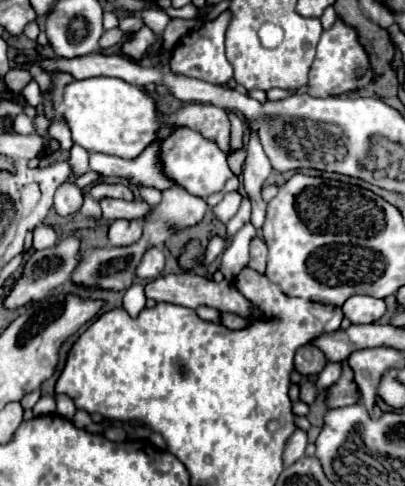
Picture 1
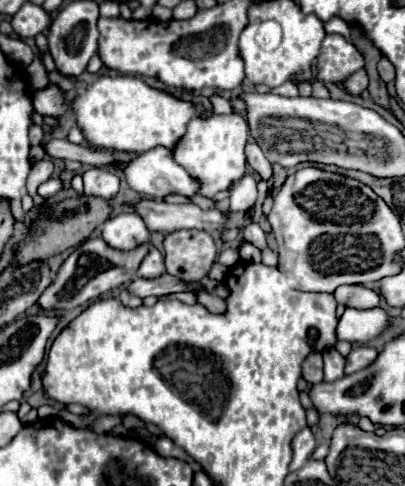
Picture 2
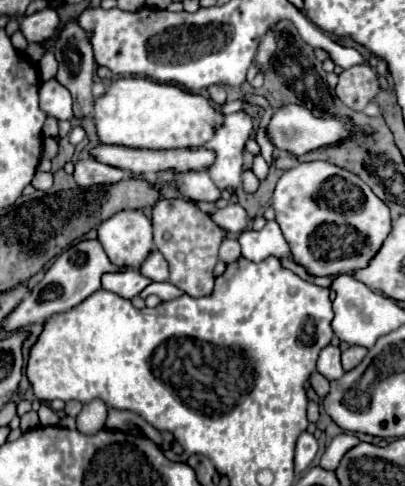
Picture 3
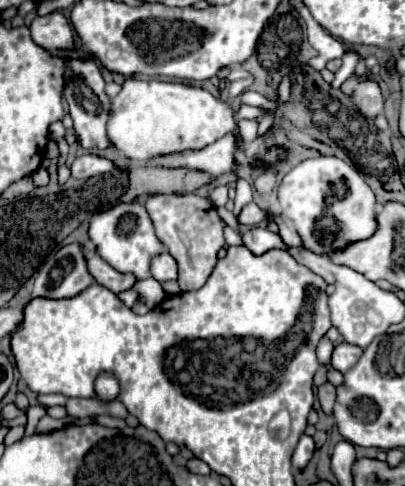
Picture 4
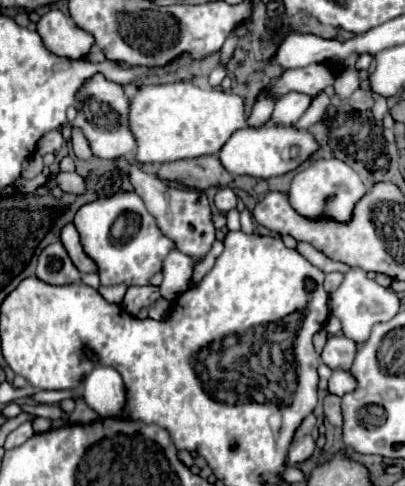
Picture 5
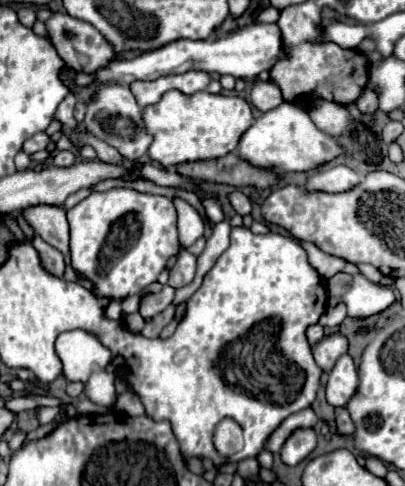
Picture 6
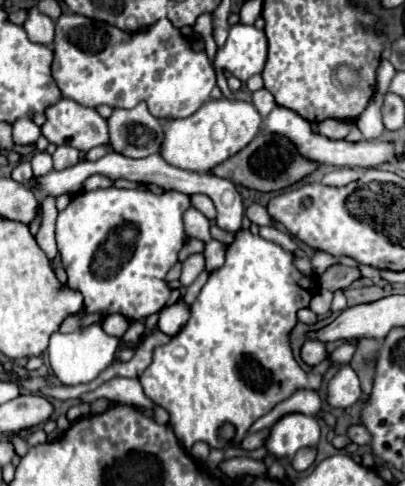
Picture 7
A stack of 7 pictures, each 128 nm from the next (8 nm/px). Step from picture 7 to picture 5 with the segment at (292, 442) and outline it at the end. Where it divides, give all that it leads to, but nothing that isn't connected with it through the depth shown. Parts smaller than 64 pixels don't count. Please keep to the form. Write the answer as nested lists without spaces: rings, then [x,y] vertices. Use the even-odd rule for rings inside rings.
[[[304,436],[304,438],[300,438],[300,440],[296,440],[296,442],[292,444],[290,454],[288,454],[288,462],[290,462],[292,466],[296,466],[296,464],[308,460],[308,458],[314,454],[314,450],[316,450],[314,438],[312,438],[312,436]]]

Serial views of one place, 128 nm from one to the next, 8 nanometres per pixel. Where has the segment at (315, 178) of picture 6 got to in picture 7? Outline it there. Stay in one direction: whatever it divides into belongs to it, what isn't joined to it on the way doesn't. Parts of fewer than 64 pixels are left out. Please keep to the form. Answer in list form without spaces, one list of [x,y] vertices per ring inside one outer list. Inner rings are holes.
[[[334,168],[322,178],[322,184],[326,186],[346,186],[360,178],[360,172],[356,168]]]

